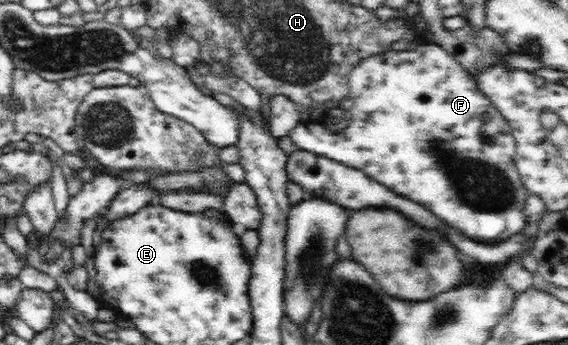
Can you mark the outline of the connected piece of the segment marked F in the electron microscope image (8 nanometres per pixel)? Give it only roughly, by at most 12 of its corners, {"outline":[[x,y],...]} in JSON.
{"outline":[[436,43],[350,72],[304,150],[472,239],[526,227],[510,124]]}

